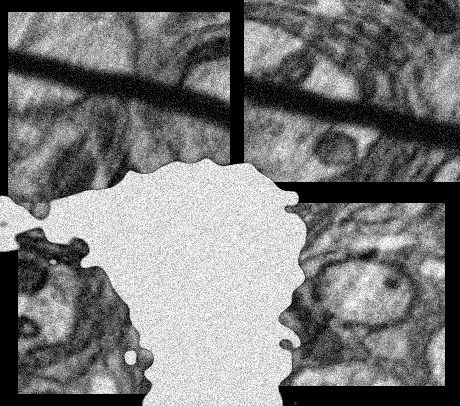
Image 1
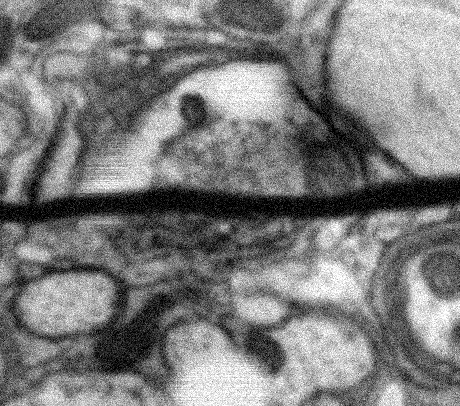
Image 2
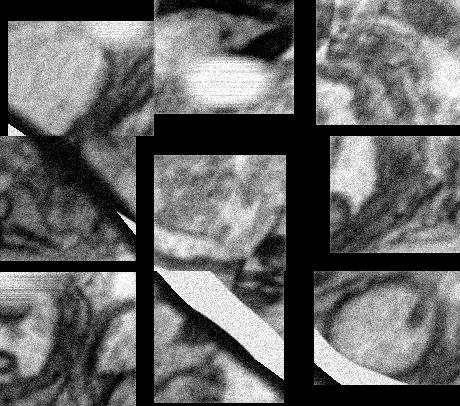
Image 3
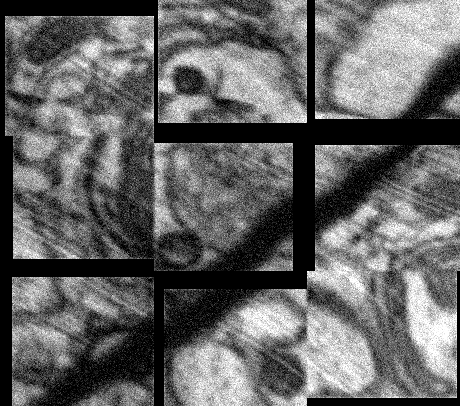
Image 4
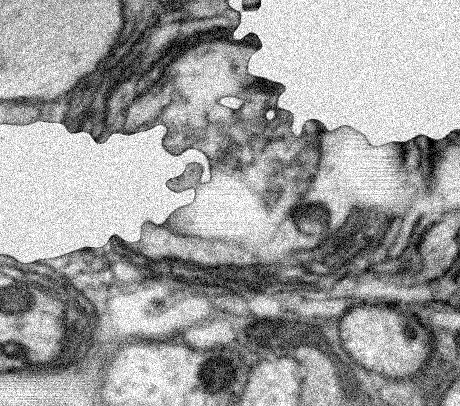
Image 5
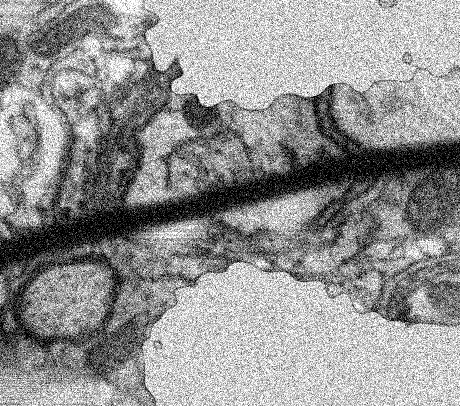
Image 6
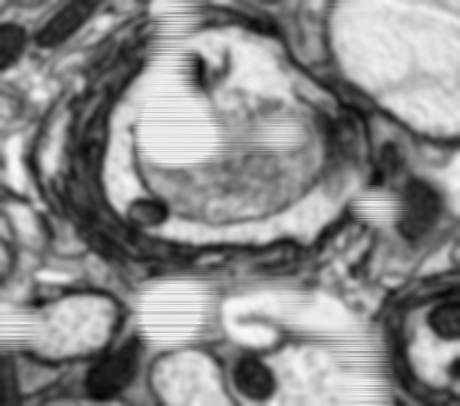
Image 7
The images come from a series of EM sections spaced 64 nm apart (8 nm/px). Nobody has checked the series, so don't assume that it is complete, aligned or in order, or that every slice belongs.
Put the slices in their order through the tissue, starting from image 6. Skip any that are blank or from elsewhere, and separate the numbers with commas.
6, 4, 2, 7, 1, 3, 5

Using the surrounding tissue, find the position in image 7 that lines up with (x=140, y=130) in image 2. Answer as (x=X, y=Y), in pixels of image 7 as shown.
(x=131, y=96)

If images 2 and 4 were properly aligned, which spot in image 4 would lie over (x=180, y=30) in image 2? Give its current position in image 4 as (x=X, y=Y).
(x=177, y=7)

